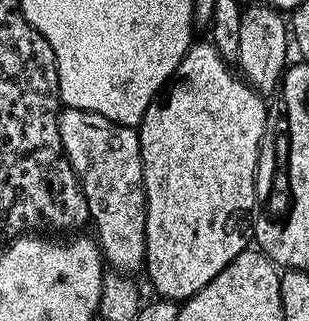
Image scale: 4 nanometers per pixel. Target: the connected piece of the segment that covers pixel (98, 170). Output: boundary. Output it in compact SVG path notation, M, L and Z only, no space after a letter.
M64 107L59 114L59 133L63 152L69 158L79 179L85 202L89 206L90 223L95 224L94 235L103 253L104 261L121 274L135 274L144 267L147 258L147 191L143 185L143 163L138 131L124 124L115 124L96 112Z

